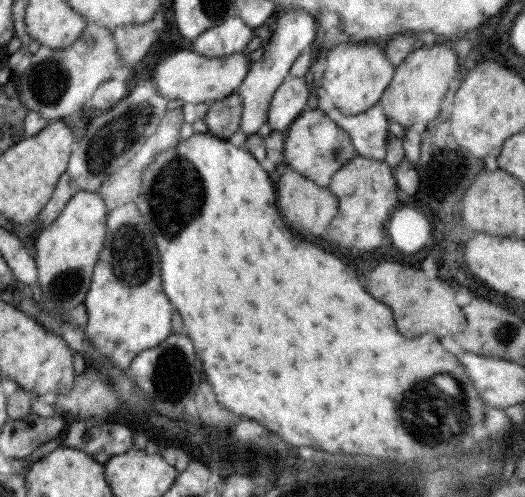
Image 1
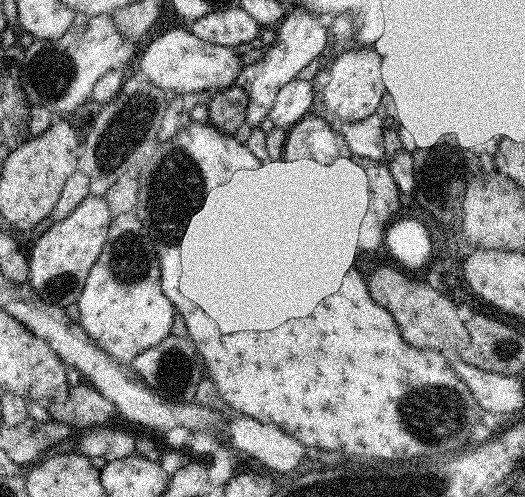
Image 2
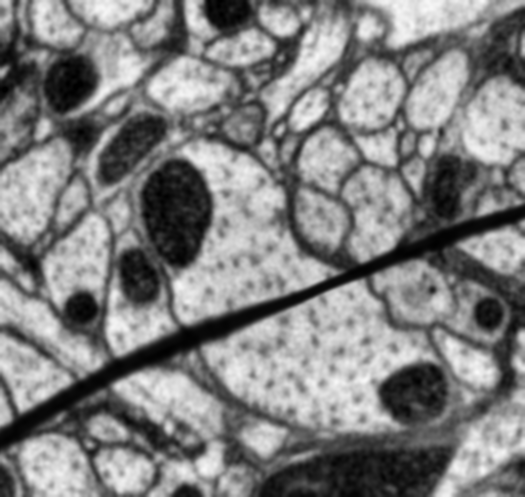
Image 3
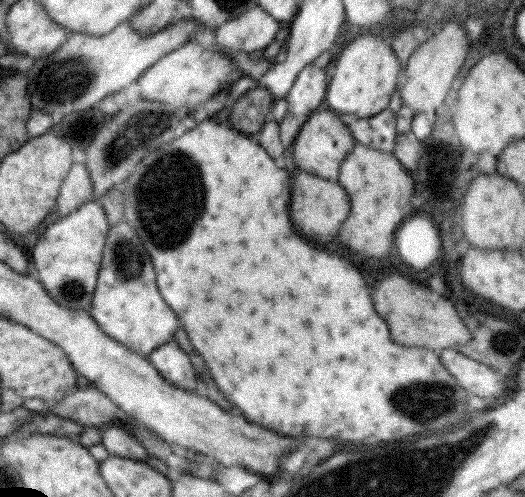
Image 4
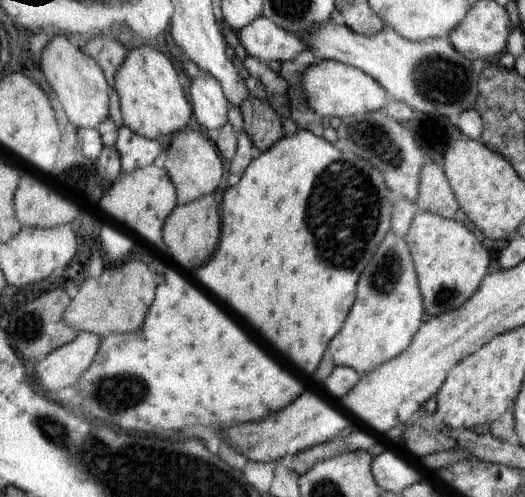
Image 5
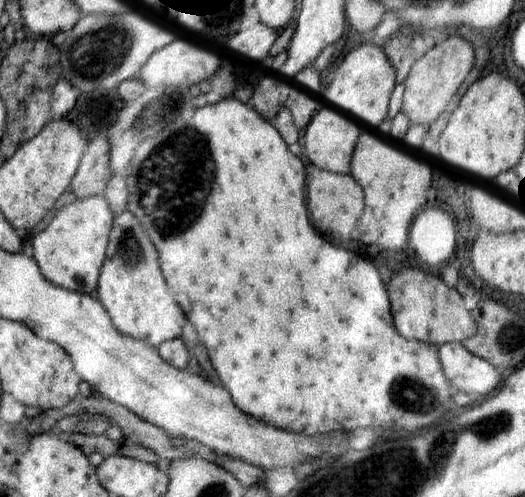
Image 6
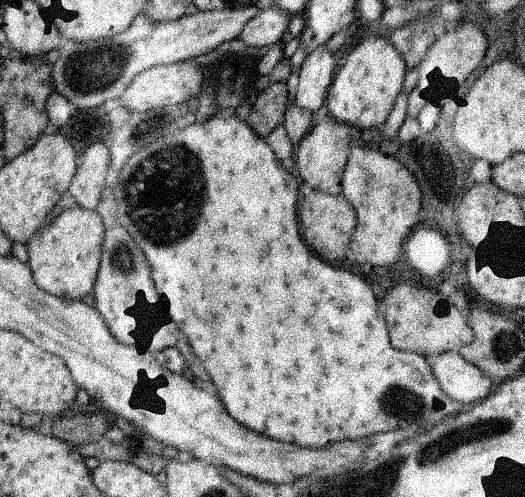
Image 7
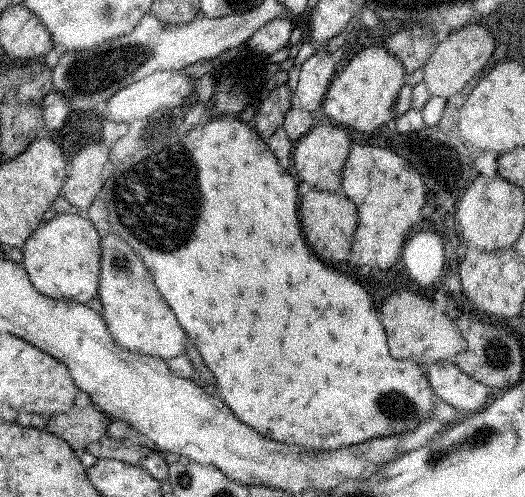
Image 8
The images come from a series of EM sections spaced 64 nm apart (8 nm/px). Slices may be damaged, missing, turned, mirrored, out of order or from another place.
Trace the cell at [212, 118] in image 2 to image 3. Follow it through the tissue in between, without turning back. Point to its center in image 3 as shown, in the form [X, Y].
[242, 130]

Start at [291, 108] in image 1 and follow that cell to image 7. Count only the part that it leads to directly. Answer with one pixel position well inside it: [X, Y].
[316, 76]

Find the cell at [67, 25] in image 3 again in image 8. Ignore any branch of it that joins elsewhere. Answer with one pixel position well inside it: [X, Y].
[23, 38]

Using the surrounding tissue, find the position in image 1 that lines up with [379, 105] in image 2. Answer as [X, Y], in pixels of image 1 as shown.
[382, 102]

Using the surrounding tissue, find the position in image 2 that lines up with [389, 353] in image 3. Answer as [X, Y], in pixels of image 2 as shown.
[401, 370]

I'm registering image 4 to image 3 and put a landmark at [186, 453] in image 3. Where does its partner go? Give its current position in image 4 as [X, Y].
[207, 471]

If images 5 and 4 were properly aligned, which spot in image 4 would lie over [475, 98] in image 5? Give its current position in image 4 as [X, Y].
[36, 97]

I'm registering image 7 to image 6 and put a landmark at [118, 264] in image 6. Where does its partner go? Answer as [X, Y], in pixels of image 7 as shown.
[113, 273]

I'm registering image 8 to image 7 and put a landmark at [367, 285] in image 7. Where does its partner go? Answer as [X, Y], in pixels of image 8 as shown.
[365, 288]

